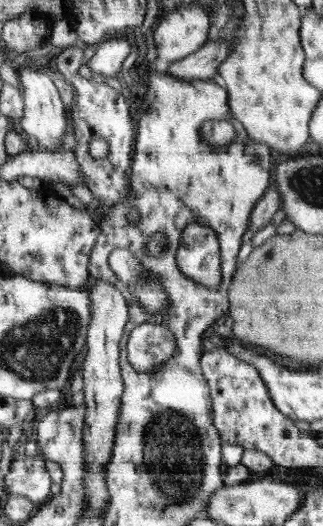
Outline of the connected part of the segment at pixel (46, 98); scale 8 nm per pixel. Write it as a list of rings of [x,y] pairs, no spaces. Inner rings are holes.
[[[29,61],[18,71],[19,85],[23,90],[26,103],[26,114],[17,122],[17,126],[22,132],[26,132],[32,137],[34,136],[40,148],[62,151],[60,139],[66,135],[66,129],[68,129],[66,112],[70,109],[62,101],[61,93],[59,89],[56,89],[52,79],[46,73],[38,72],[40,67],[28,64]]]

